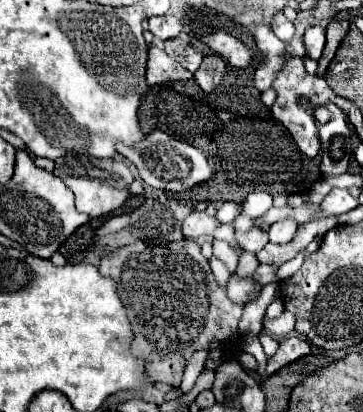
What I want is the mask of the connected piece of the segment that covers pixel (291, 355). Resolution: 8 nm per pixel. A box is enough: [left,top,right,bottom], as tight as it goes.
[267,337,311,375]

